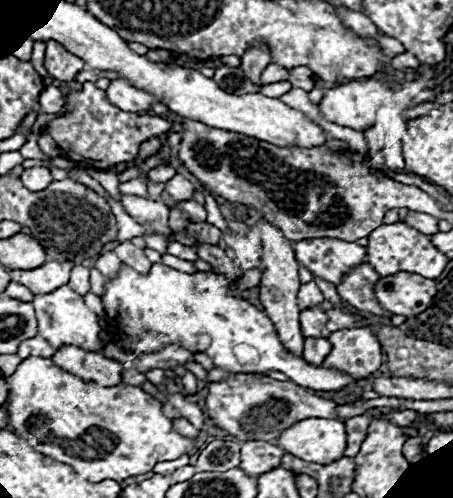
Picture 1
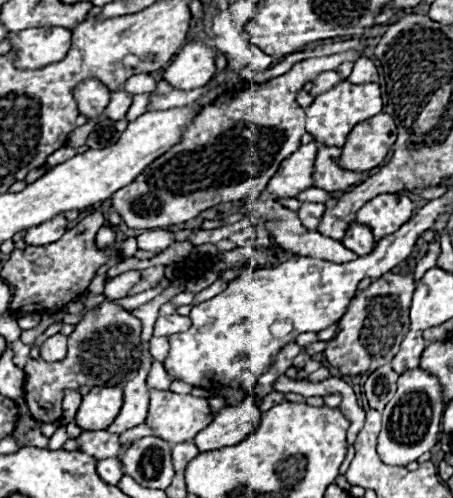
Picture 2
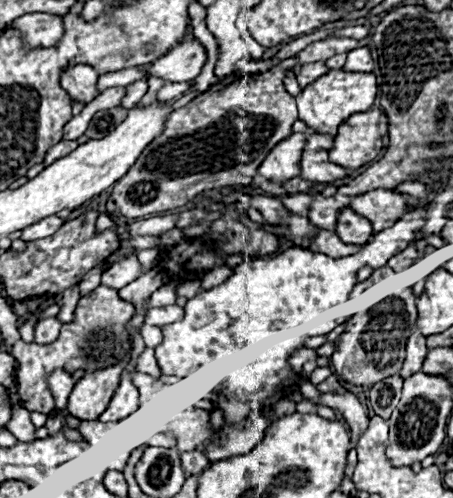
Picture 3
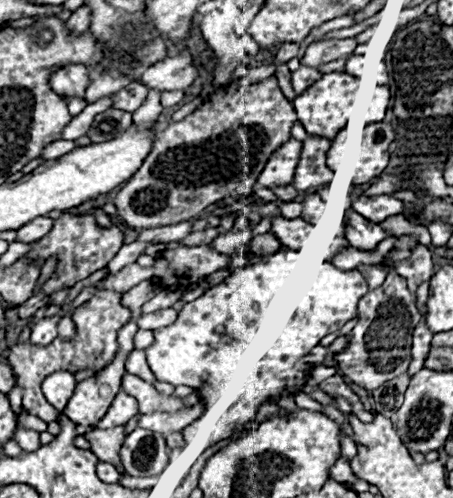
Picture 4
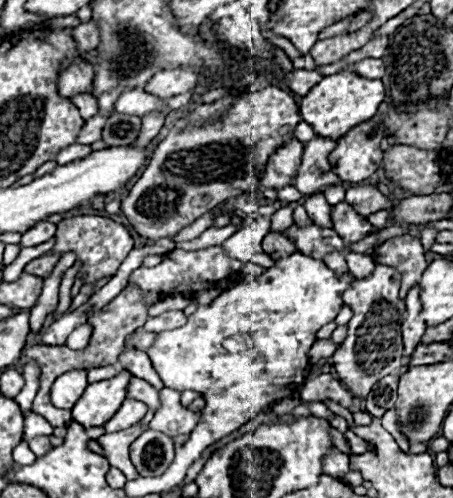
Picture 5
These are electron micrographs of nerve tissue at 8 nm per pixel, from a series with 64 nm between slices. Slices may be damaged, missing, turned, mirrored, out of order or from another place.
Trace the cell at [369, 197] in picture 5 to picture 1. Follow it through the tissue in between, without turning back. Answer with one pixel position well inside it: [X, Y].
[357, 352]

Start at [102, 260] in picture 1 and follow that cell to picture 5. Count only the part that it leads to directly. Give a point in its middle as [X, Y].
[143, 340]

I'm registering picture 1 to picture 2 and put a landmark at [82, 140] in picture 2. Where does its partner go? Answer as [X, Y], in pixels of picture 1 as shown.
[219, 68]

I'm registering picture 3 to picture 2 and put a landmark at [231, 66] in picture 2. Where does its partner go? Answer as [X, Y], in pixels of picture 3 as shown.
[226, 57]

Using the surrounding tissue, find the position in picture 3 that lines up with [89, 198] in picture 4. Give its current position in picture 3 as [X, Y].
[92, 194]

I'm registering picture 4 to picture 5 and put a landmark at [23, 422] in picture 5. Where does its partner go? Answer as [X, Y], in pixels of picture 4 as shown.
[17, 419]

